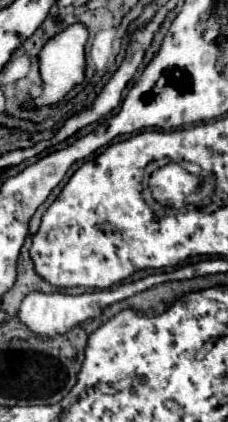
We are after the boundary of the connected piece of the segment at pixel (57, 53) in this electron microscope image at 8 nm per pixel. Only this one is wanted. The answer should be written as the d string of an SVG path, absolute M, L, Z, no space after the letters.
M71 25L63 33L55 35L41 51L39 55L39 67L41 67L41 77L45 83L45 93L29 101L31 105L51 105L61 101L77 83L83 81L83 71L85 71L85 55L83 55L83 45L87 41L87 29L83 25Z

